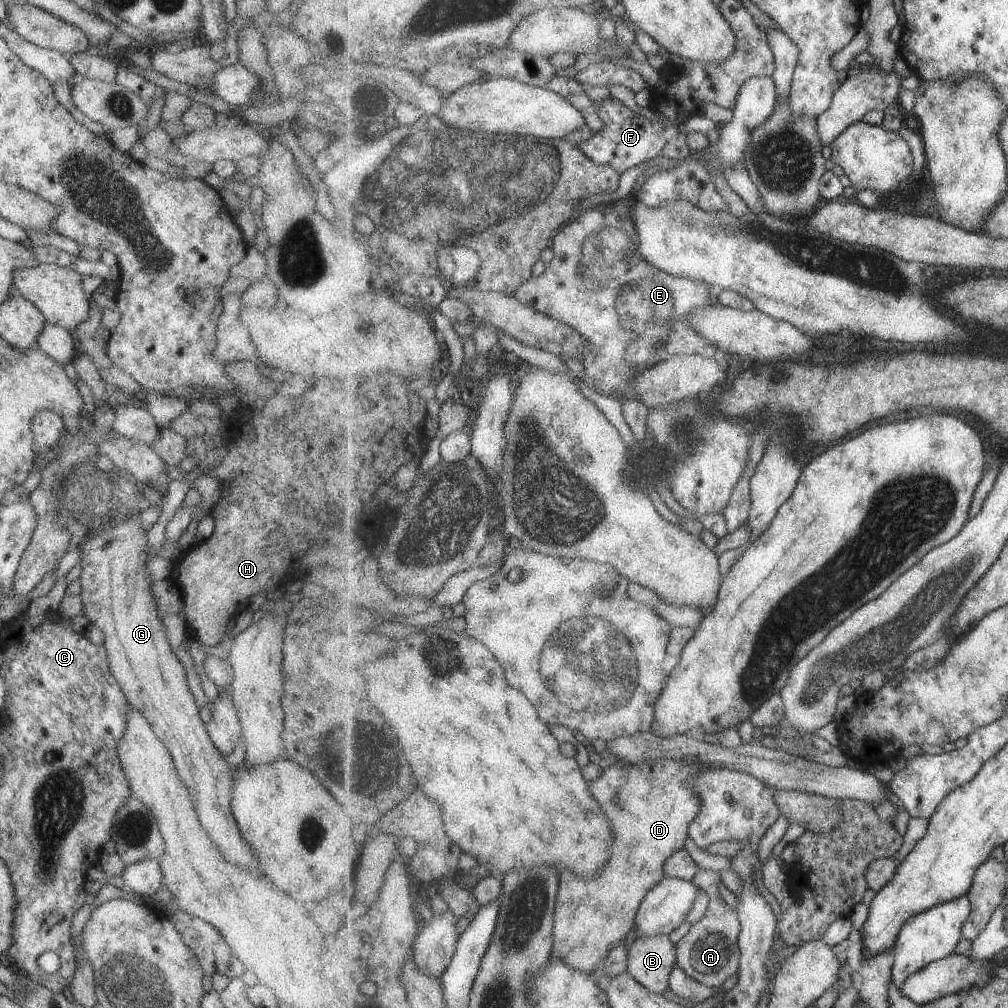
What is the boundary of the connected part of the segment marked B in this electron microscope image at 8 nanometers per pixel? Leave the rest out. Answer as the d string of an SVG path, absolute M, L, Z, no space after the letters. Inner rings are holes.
M637 936L630 946L628 958L628 971L647 990L664 994L670 989L669 976L678 962L676 944L671 942L669 936Z

